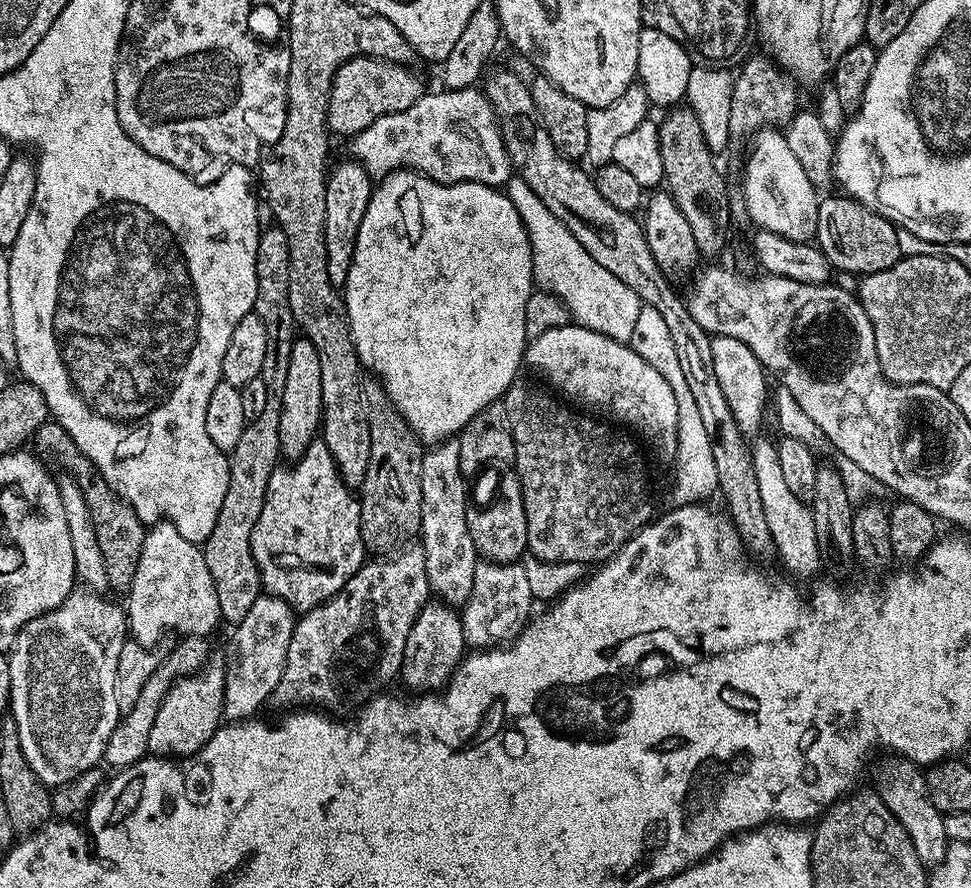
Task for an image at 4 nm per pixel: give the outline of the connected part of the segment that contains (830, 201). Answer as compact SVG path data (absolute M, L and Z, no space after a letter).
M847 195L824 196L818 206L818 226L815 243L824 251L824 257L839 272L857 272L863 278L872 272L881 272L894 266L902 258L898 246L897 225L887 220L877 209L859 204Z

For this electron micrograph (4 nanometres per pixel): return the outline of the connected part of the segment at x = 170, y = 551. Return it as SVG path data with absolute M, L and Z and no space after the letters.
M167 522L151 525L145 531L142 558L138 558L138 570L134 570L134 582L128 587L126 599L131 639L147 648L156 648L163 632L208 638L222 624L218 594L206 566L203 547L186 542L175 526Z

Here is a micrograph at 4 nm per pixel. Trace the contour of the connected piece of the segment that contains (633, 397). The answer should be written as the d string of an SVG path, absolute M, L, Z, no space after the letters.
M570 322L565 328L546 330L546 334L535 337L526 349L526 364L527 367L537 368L561 397L569 401L581 400L592 408L609 412L614 419L629 424L641 441L648 440L649 446L658 455L675 457L678 442L678 402L674 402L674 390L670 390L666 378L662 378L662 374L658 374L658 370L654 370L654 366L650 366L650 362L646 362L646 358L639 356L627 343L614 341L594 330Z

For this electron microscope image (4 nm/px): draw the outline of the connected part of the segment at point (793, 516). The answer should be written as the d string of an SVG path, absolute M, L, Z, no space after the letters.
M760 440L756 445L751 445L750 451L754 472L758 478L759 495L762 497L763 509L766 510L766 521L770 526L779 562L784 563L793 572L791 573L793 577L814 575L820 568L822 553L818 546L818 534L814 530L811 507L800 500L798 494L791 492L790 486L782 475L778 450L773 441Z

